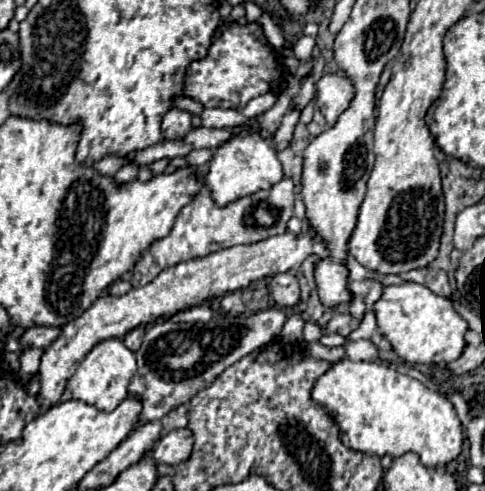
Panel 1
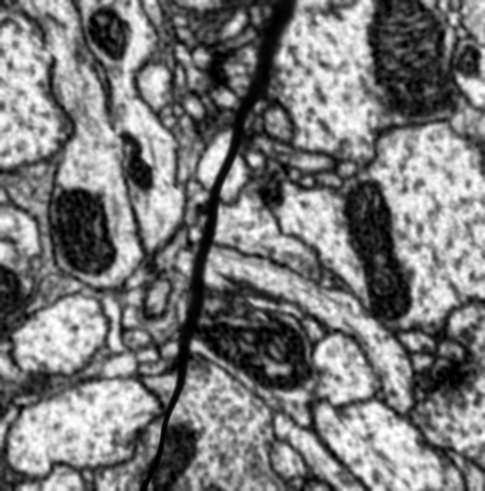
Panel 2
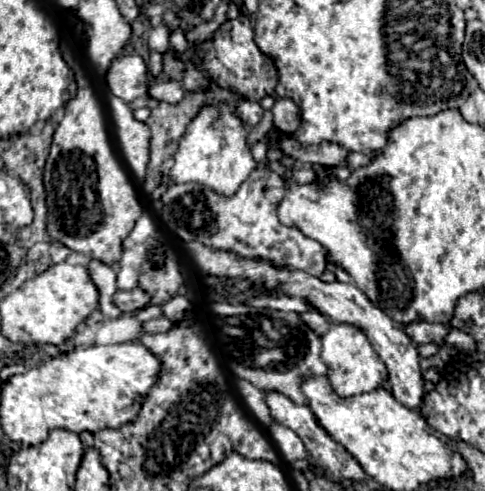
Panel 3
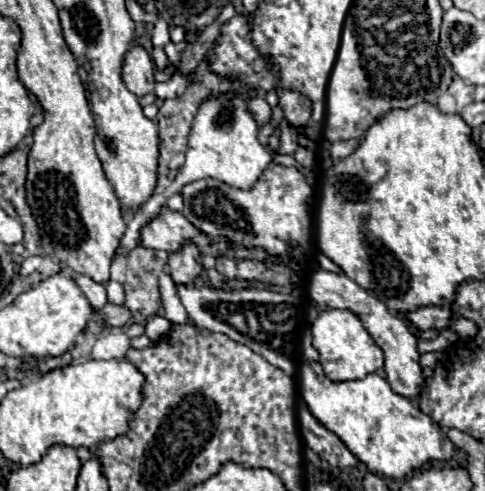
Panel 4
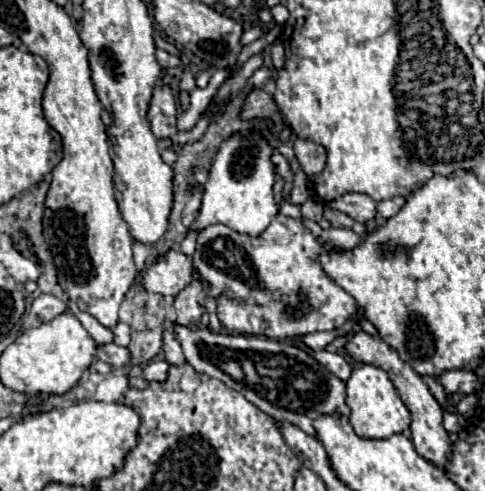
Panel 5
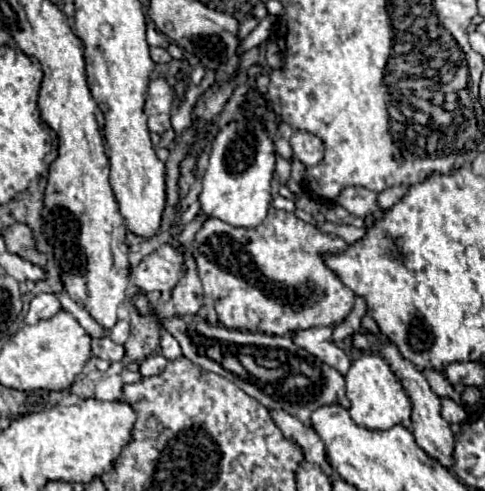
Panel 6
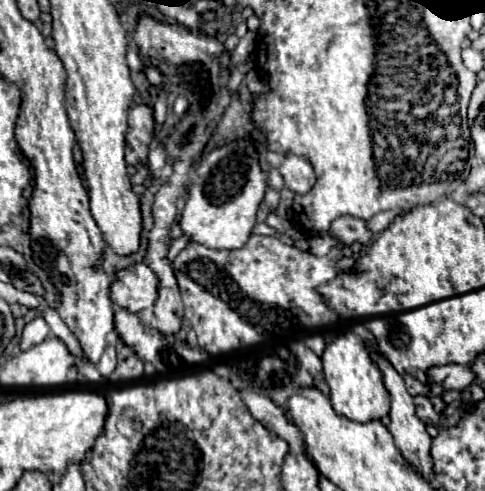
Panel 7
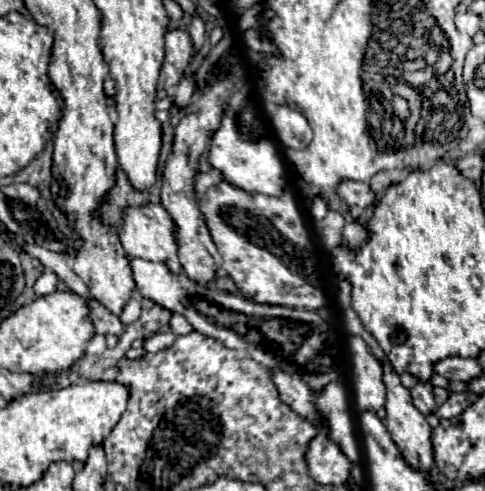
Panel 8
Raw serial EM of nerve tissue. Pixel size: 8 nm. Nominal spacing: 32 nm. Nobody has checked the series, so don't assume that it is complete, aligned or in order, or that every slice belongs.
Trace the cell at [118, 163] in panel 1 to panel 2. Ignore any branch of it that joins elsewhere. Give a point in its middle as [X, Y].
[345, 169]

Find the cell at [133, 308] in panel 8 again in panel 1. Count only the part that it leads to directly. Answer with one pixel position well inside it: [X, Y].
[355, 308]

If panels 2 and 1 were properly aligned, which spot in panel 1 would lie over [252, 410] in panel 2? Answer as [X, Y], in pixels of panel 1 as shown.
[209, 400]

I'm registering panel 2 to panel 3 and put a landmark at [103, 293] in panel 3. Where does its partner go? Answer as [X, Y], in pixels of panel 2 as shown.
[111, 328]

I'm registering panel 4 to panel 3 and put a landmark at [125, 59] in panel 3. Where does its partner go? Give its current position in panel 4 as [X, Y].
[132, 55]

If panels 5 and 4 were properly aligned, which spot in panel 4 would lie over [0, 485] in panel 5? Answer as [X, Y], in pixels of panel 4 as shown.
[3, 450]

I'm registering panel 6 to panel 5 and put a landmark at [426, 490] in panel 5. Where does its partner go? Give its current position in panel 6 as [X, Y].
[427, 481]

